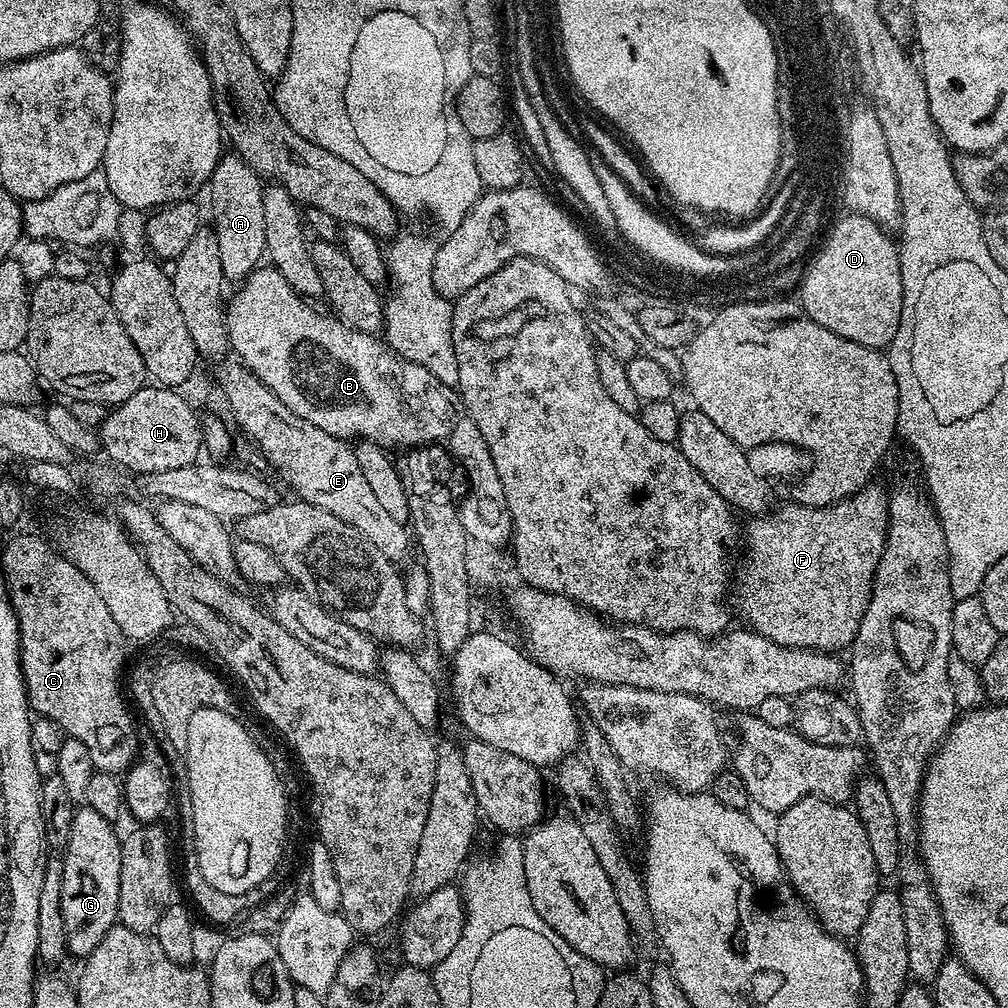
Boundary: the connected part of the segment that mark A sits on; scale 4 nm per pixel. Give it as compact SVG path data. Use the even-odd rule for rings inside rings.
M237 153L221 155L212 171L212 212L216 215L214 231L218 242L218 254L222 258L222 270L229 281L245 279L253 269L259 267L267 248L265 246L265 211L262 198L264 184L259 175L248 174ZM236 176L248 176L248 190L232 190L232 180Z

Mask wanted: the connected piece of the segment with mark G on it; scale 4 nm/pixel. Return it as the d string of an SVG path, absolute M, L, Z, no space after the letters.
M80 806L73 811L72 825L68 835L66 851L62 856L64 862L64 873L62 874L62 918L68 935L68 950L73 957L87 958L102 942L102 938L117 923L119 917L119 879L121 877L122 850L121 837L116 837L113 821L107 820L98 814L98 810L87 806Z

